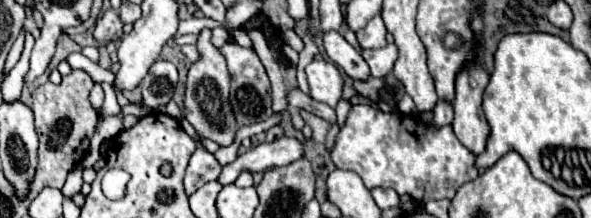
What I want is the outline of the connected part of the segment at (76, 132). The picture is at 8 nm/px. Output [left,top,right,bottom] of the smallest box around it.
[30,69,100,197]

